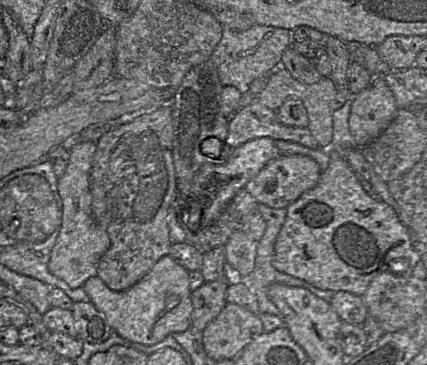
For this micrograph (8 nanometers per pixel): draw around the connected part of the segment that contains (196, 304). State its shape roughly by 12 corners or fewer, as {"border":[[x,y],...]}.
{"border":[[228,282],[191,292],[192,327],[203,331],[227,303]]}

